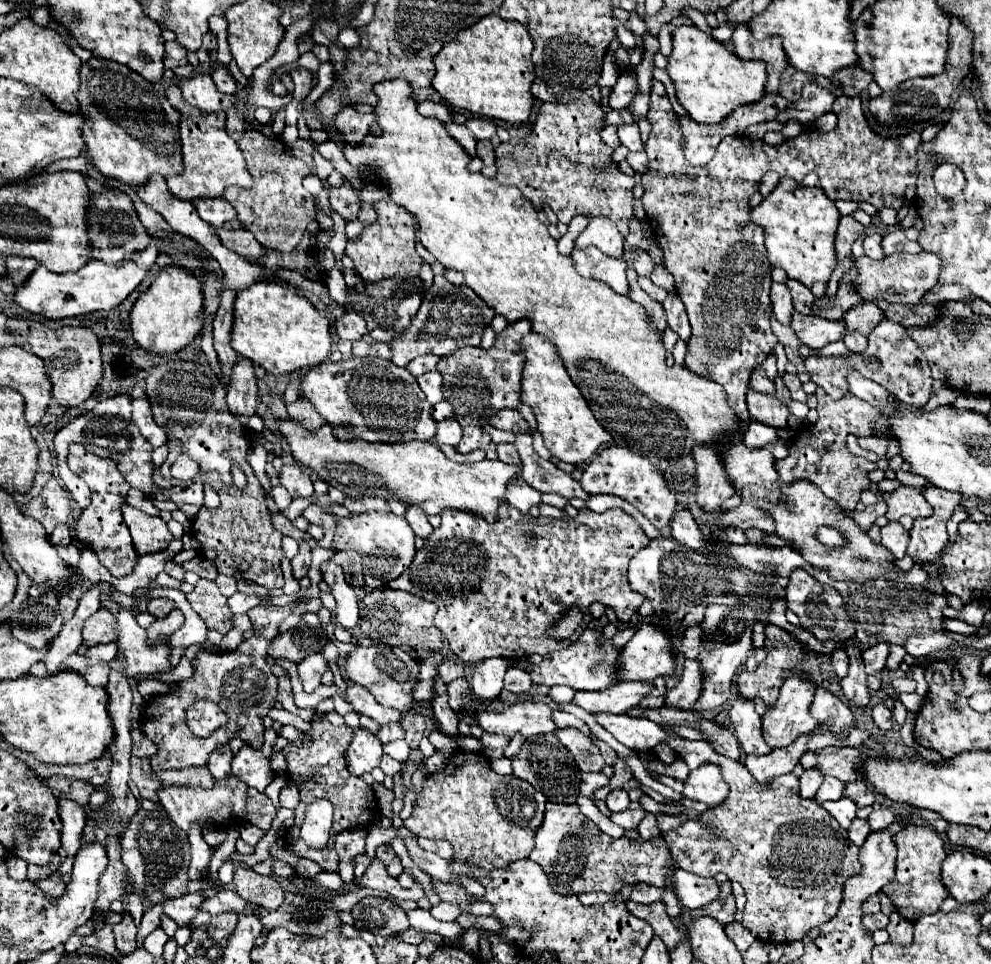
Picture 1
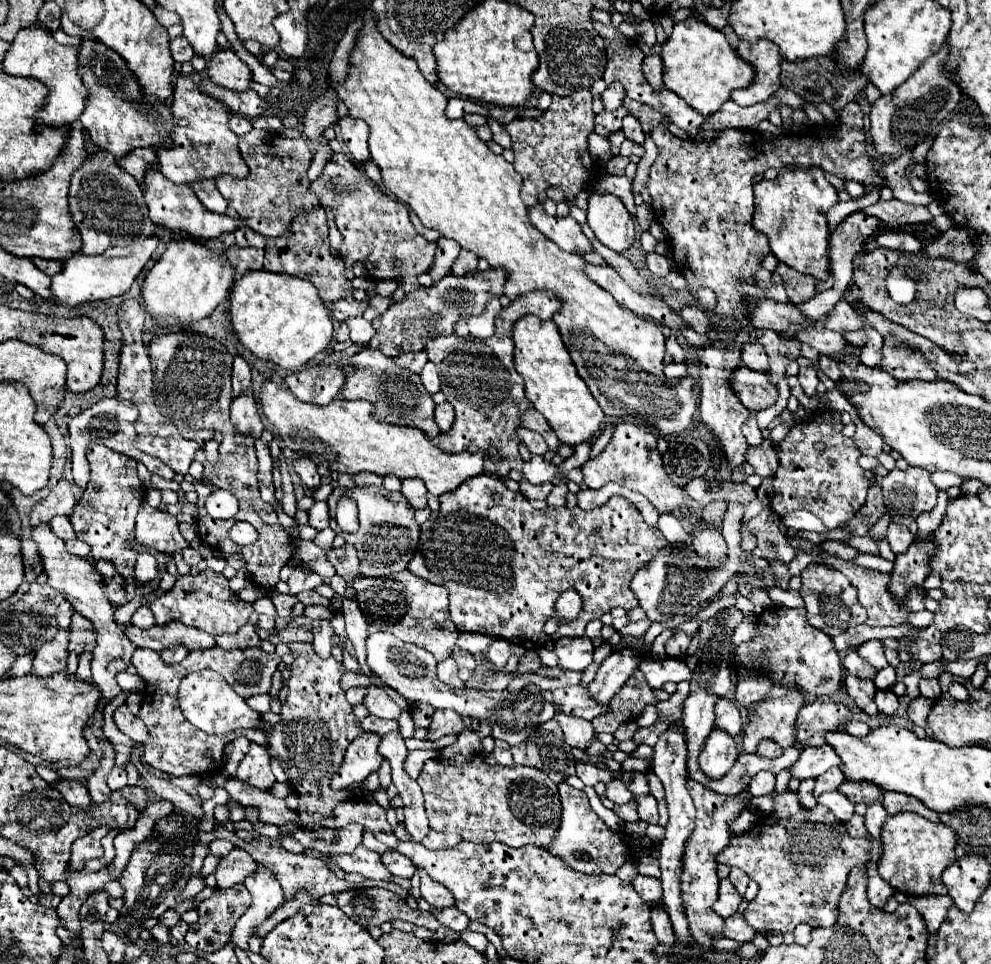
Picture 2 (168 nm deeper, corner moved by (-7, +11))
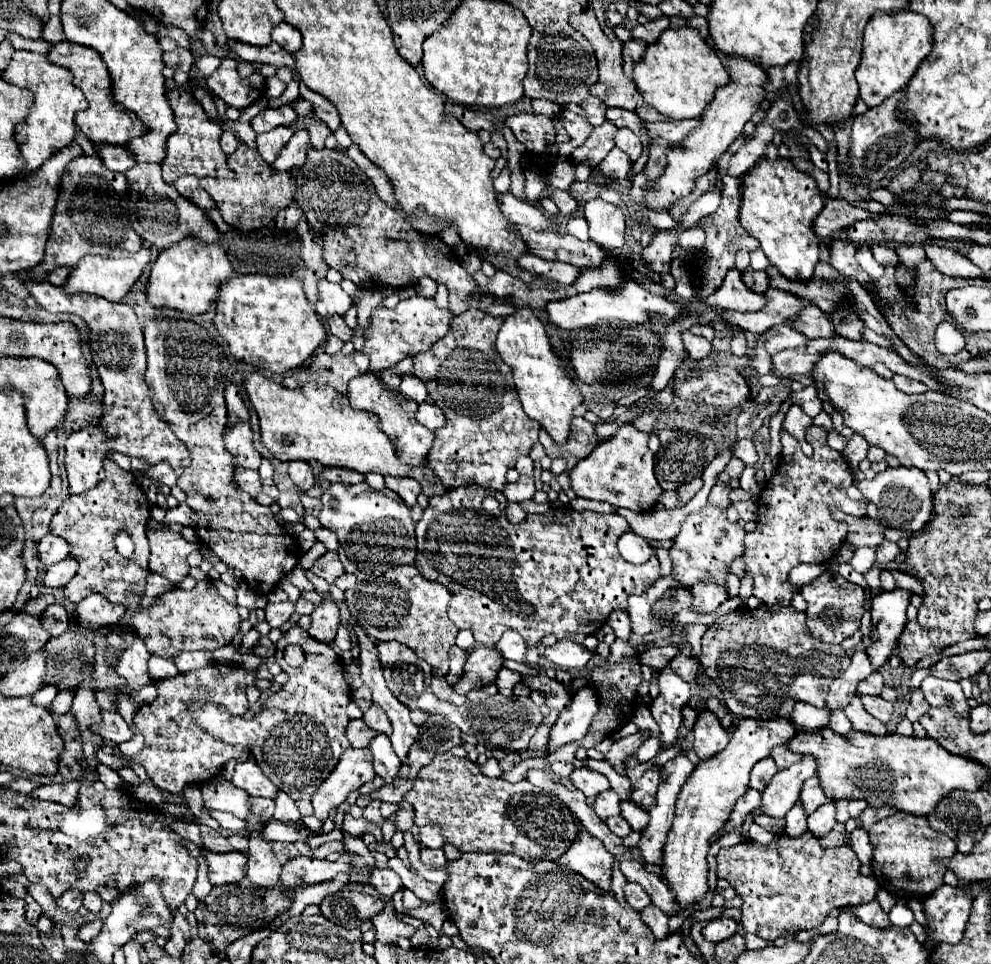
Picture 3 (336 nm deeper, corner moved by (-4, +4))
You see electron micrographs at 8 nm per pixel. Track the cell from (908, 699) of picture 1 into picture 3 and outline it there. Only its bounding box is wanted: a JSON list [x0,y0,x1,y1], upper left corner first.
[921,675,971,717]

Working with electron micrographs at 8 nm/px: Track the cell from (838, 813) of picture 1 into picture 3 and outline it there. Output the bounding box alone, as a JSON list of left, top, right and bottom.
[807,803,837,837]

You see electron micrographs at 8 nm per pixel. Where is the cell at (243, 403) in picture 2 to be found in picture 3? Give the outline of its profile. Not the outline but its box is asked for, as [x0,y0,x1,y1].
[225,423,261,469]

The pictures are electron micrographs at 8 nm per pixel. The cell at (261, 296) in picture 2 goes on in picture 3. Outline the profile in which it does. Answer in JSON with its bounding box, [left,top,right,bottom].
[213,275,327,373]

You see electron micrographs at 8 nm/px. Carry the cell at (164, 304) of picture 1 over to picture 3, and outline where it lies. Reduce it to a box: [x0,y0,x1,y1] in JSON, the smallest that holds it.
[147,239,235,315]

